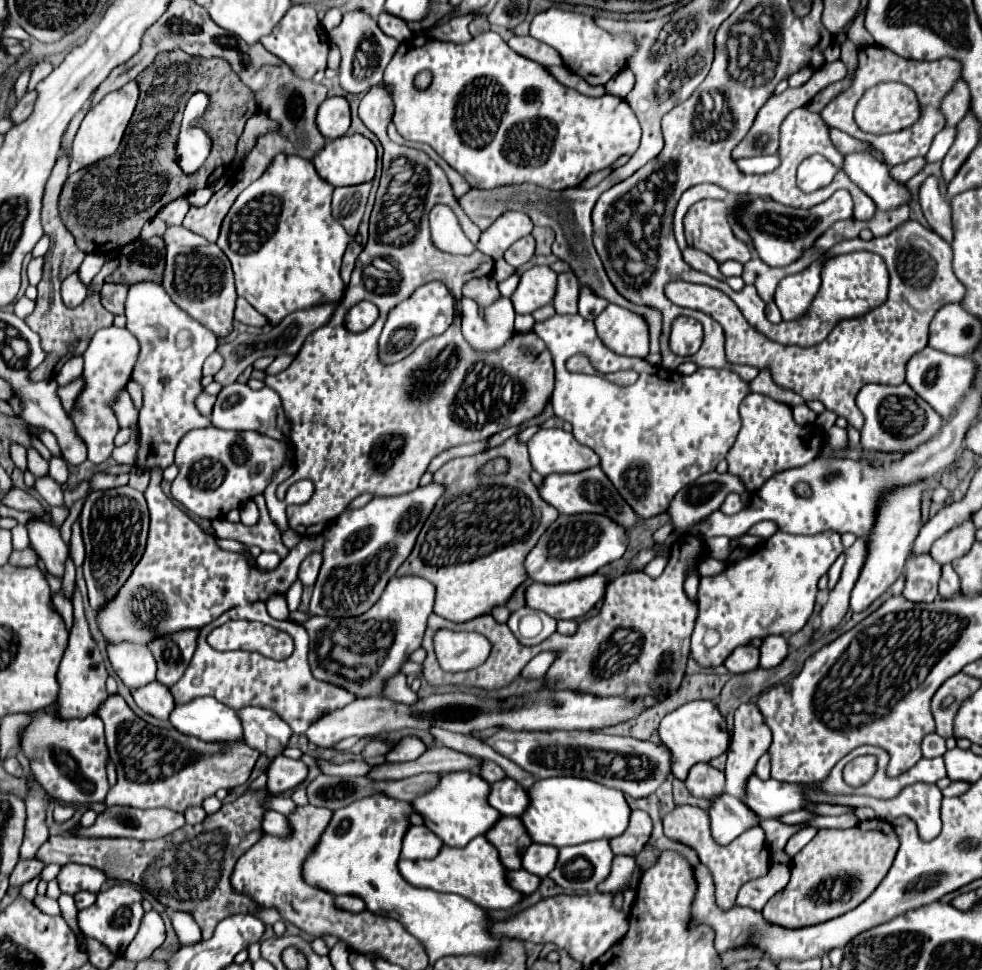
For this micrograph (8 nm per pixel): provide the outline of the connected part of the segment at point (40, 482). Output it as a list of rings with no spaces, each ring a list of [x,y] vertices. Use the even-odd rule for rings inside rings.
[[[50,476],[36,480],[36,492],[54,508],[54,506],[66,506],[62,498],[62,486],[54,482]]]

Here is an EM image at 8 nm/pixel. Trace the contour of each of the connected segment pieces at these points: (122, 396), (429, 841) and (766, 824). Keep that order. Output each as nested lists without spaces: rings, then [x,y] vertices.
[[[122,388],[118,392],[118,396],[116,396],[116,400],[114,400],[112,406],[114,406],[112,412],[116,414],[116,420],[118,420],[120,428],[132,428],[136,424],[138,412],[136,412],[136,408],[132,404],[132,398],[130,398],[130,394],[128,394],[126,388]]]
[[[408,826],[406,836],[402,840],[400,858],[408,860],[434,858],[438,854],[438,848],[442,848],[442,842],[426,826]]]
[[[762,820],[760,822],[762,830],[766,832],[766,842],[768,846],[776,852],[776,850],[782,850],[784,844],[788,842],[788,838],[798,832],[800,828],[804,828],[804,824],[796,824],[796,826],[788,826],[788,824],[782,824],[780,820]]]

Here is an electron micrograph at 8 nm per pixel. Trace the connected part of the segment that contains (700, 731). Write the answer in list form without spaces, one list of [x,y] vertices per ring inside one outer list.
[[[696,700],[680,706],[678,710],[666,714],[658,728],[662,744],[670,752],[672,762],[672,774],[680,780],[686,778],[686,772],[698,764],[698,762],[710,762],[712,758],[724,754],[730,746],[730,736],[726,732],[726,720],[722,720],[722,714],[718,708],[714,708],[714,702],[708,700]]]

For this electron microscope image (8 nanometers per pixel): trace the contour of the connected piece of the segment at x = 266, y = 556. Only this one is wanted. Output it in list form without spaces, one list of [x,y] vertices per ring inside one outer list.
[[[262,552],[258,558],[256,558],[256,564],[262,568],[262,570],[270,570],[270,568],[276,568],[276,564],[280,562],[282,558],[274,552]]]

